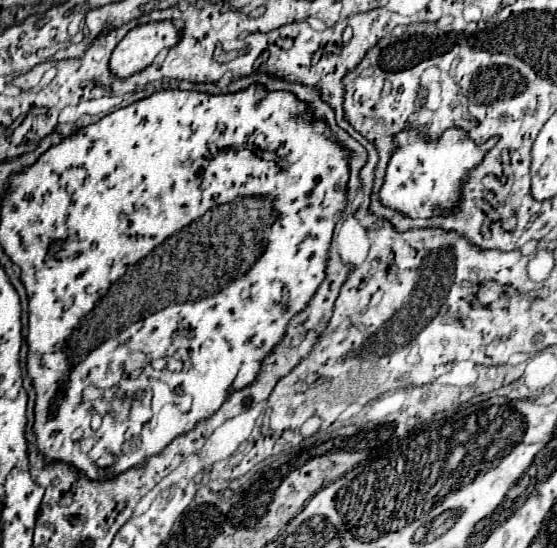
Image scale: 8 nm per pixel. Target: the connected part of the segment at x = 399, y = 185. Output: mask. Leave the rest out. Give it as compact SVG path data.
M449 128L439 138L431 140L419 130L401 130L393 134L393 154L385 172L385 182L379 190L379 202L387 208L403 212L409 218L431 218L447 216L457 212L461 202L461 188L467 180L469 170L481 164L486 152L497 143L492 137L484 144L475 144L463 128Z

